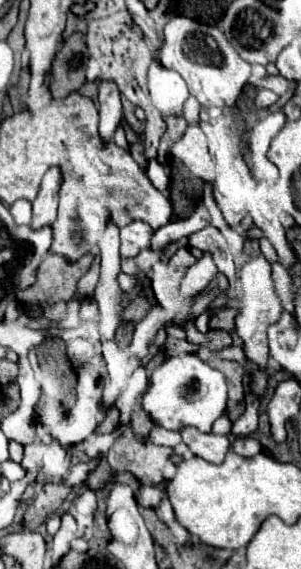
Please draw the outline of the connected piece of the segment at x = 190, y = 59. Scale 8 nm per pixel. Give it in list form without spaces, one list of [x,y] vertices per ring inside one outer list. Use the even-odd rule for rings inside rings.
[[[172,17],[166,23],[160,61],[166,69],[174,69],[182,75],[190,95],[194,95],[202,107],[234,107],[252,73],[252,65],[234,51],[218,27],[202,25],[184,17]]]

